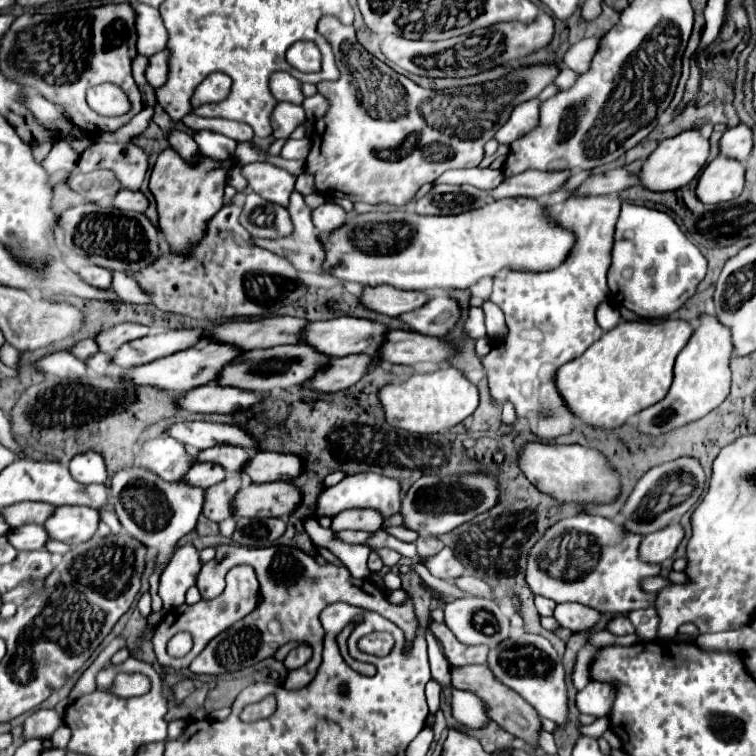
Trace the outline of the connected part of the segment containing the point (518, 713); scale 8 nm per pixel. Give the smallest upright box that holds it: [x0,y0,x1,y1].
[451,666,541,748]

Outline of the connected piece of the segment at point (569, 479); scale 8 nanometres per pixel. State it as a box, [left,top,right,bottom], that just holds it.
[517,440,619,502]

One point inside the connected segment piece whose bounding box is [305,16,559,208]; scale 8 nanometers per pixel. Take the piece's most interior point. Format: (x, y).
(382, 137)

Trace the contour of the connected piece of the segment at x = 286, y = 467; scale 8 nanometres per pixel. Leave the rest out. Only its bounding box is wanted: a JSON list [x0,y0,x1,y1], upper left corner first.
[245,452,305,482]

